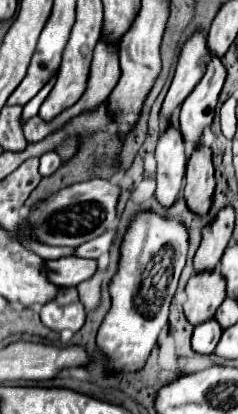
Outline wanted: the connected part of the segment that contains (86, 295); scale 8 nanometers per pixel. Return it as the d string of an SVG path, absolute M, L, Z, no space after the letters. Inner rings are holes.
M100 270L88 278L88 282L80 282L80 286L76 286L80 292L80 300L84 304L86 310L92 310L100 304Z

